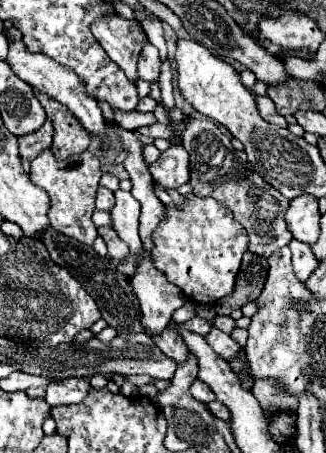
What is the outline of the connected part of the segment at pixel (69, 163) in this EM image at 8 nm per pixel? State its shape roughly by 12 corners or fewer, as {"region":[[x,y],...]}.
{"region":[[81,152],[31,162],[51,198],[51,228],[93,246],[99,160]]}

